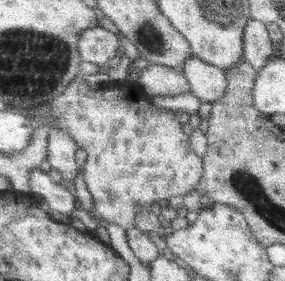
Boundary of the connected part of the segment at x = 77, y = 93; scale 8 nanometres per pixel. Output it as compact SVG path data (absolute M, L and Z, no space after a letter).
M84 76L76 77L70 84L69 88L66 89L65 93L60 94L58 98L50 104L50 106L44 106L51 111L53 118L55 118L55 129L65 130L68 134L74 137L79 148L87 150L88 158L83 166L83 180L87 185L94 202L94 214L98 219L104 223L114 223L118 226L123 226L126 230L130 230L137 226L137 212L139 208L150 208L154 202L158 200L169 198L173 196L186 196L193 192L195 188L200 184L205 175L205 162L201 156L195 153L193 146L191 145L190 135L185 131L184 125L178 122L178 118L174 115L174 112L170 109L164 109L158 107L152 101L150 101L151 96L148 96L143 92L143 89L136 82L119 82L114 86L104 85L101 89L90 88L84 79Z

